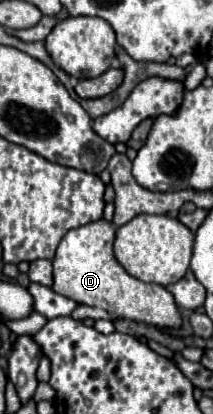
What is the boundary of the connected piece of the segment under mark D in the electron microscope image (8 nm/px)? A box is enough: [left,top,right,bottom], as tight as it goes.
[53,218,181,328]

